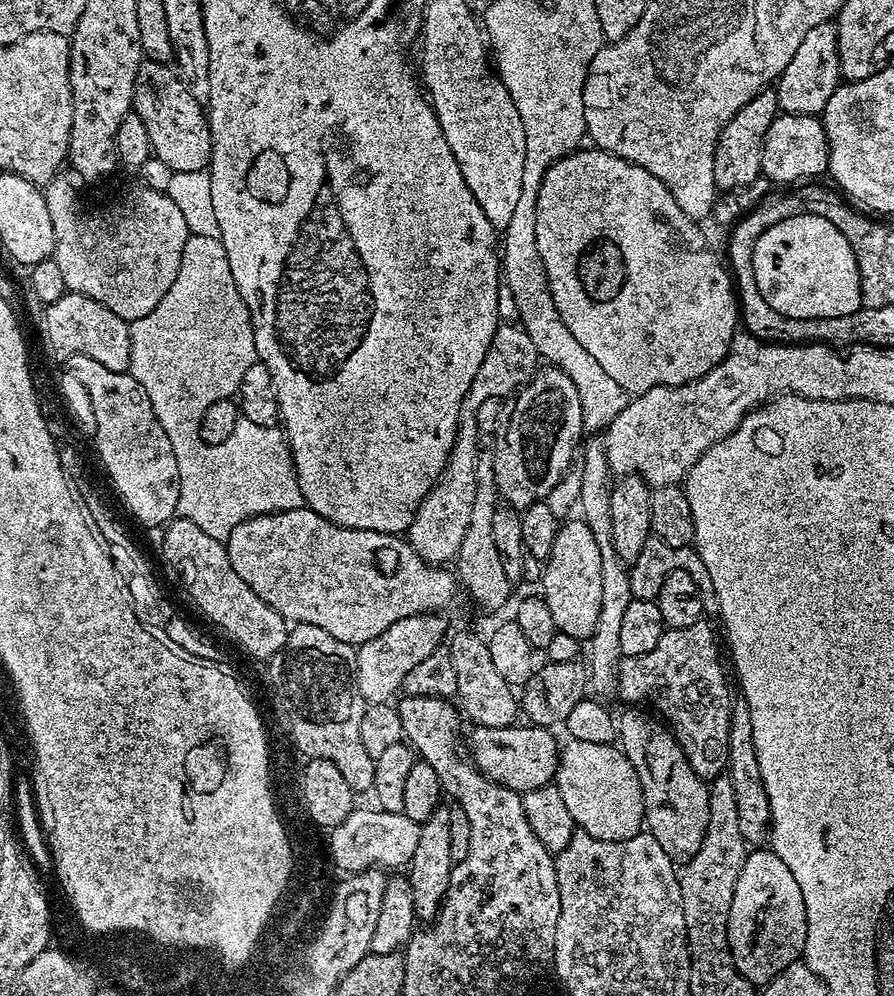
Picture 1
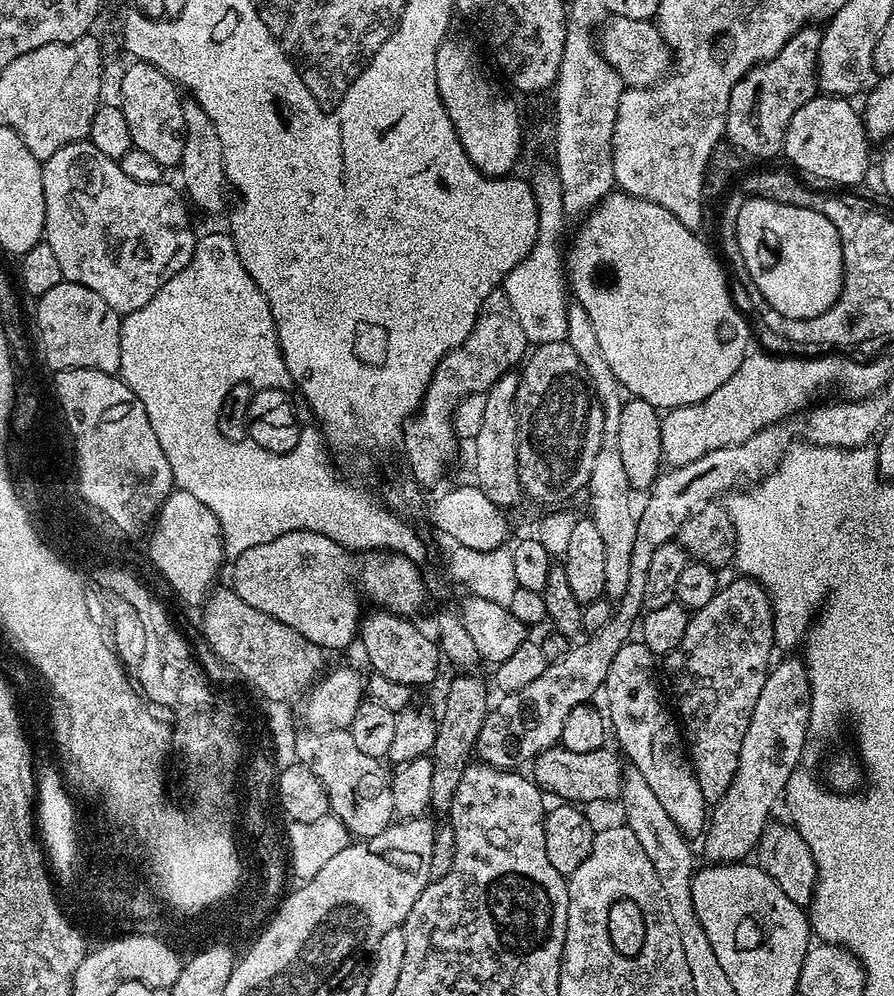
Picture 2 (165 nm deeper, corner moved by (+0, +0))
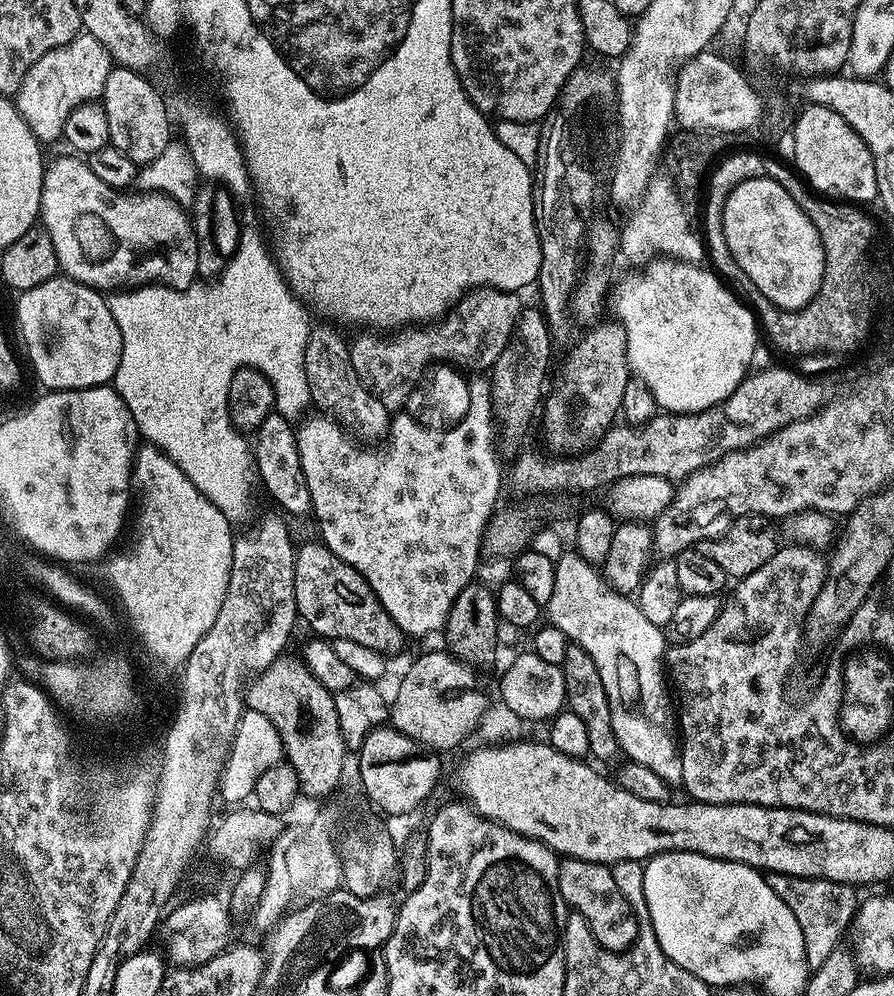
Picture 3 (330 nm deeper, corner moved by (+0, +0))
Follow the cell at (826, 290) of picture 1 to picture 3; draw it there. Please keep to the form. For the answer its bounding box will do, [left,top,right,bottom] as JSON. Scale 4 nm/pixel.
[722,176,824,309]

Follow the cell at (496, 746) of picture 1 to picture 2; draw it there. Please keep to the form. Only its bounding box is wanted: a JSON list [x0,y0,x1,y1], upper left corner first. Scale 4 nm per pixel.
[531,746,624,805]

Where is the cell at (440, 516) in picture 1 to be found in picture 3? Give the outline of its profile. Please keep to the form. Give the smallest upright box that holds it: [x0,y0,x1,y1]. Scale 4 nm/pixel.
[348,288,522,410]

